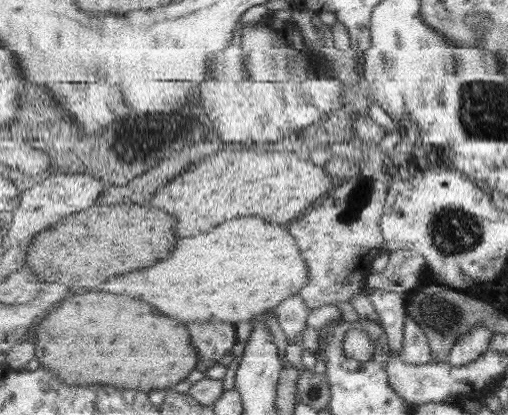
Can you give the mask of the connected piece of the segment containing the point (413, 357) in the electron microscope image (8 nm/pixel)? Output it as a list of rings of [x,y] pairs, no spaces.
[[[411,315],[404,325],[404,342],[399,357],[410,364],[425,365],[433,362],[428,337]]]

